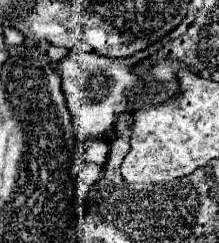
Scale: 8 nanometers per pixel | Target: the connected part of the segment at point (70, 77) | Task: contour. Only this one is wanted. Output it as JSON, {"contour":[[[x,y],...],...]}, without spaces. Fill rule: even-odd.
{"contour":[[[68,52],[60,62],[62,92],[68,102],[68,110],[74,116],[74,128],[80,136],[104,138],[116,124],[118,114],[126,108],[126,90],[142,86],[132,66],[124,58],[106,58],[96,52]]]}

